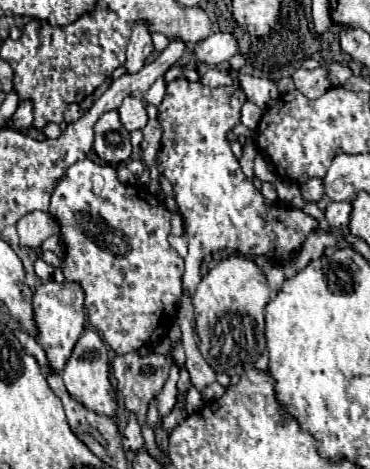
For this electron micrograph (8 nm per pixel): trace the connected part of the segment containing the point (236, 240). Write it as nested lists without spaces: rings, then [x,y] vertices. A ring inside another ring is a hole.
[[[177,78],[167,84],[167,92],[163,96],[163,102],[157,106],[159,110],[159,124],[163,128],[161,136],[161,148],[157,152],[157,162],[161,166],[163,176],[173,184],[175,200],[179,206],[179,212],[185,220],[185,232],[189,242],[189,254],[185,258],[185,274],[183,274],[183,290],[189,290],[189,256],[221,250],[221,248],[233,248],[241,254],[265,254],[273,260],[287,260],[291,252],[301,250],[303,240],[319,228],[319,222],[311,216],[307,216],[303,210],[285,208],[279,204],[265,204],[261,192],[249,182],[237,162],[237,158],[231,152],[227,134],[241,122],[241,106],[247,102],[247,94],[243,92],[239,80],[233,80],[229,86],[217,86],[207,88],[201,82],[189,82],[187,78]]]

